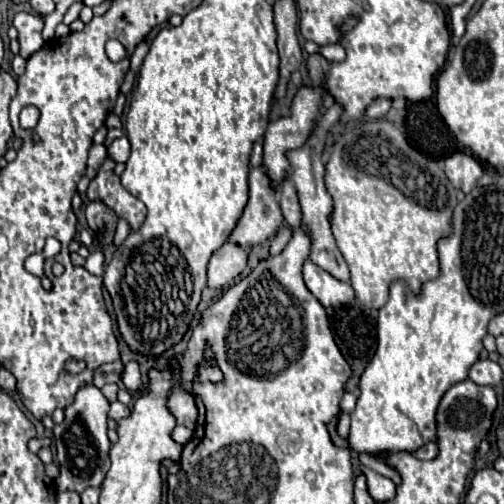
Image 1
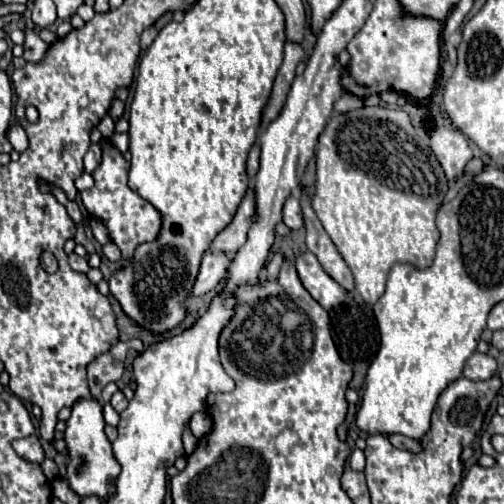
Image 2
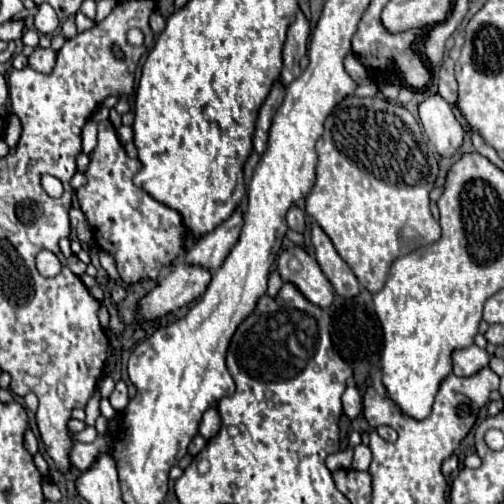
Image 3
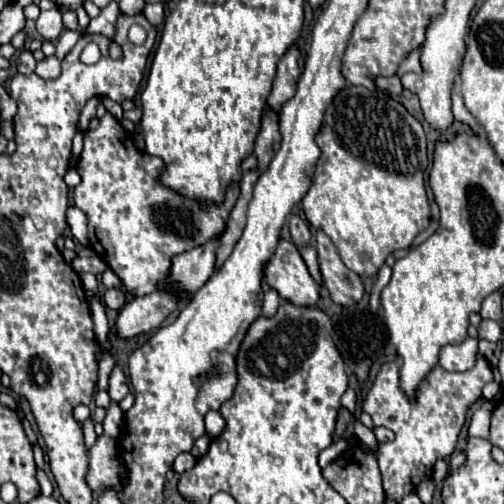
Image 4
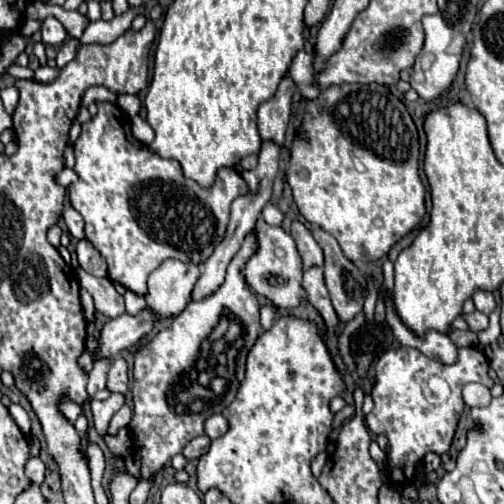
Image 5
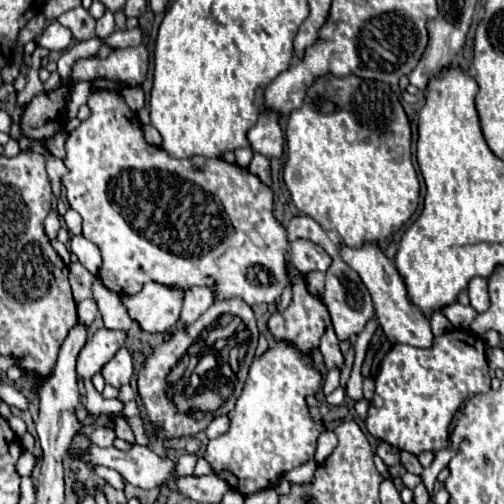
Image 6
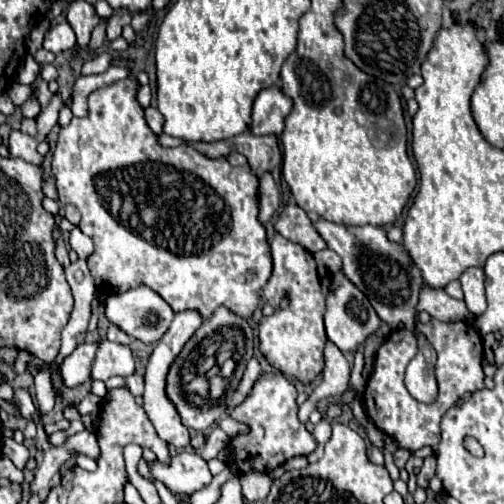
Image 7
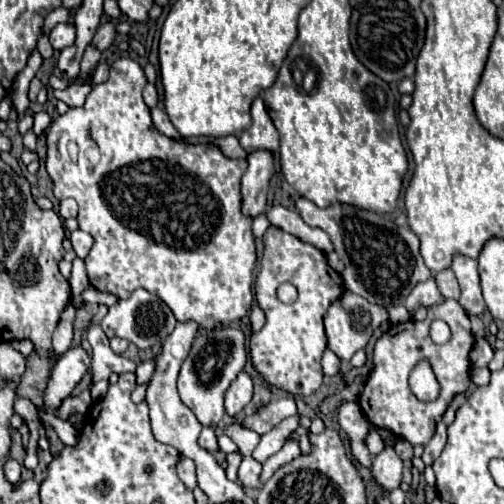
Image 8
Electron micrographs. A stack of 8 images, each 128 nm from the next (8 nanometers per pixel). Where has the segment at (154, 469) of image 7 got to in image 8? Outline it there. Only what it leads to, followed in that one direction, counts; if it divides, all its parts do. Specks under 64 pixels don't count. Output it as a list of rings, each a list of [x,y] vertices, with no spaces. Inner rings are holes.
[[[182,458],[178,462],[178,476],[180,476],[180,480],[188,488],[194,488],[196,486],[196,472],[194,470],[196,470],[196,466],[194,466],[194,462],[190,458]]]

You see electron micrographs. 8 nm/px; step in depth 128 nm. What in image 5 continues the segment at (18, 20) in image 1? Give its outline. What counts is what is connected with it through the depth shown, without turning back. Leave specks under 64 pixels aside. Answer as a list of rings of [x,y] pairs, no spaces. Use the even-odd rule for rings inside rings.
[[[42,66],[42,68],[38,68],[38,70],[36,70],[36,74],[34,74],[34,80],[36,80],[36,82],[44,82],[44,84],[48,84],[48,82],[56,80],[56,76],[58,76],[58,68]]]

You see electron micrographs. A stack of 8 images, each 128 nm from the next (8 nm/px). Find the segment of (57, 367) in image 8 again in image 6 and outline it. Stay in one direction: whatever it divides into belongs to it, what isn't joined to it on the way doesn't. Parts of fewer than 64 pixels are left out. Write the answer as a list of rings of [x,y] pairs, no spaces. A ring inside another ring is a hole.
[[[100,328],[92,338],[88,338],[86,346],[80,350],[76,360],[76,374],[80,380],[90,380],[94,374],[102,370],[102,366],[116,354],[122,346],[126,334]]]

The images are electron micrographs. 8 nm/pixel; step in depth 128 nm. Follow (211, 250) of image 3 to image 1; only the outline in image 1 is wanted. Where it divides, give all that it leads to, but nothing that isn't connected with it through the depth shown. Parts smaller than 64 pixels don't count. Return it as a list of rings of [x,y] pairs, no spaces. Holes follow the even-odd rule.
[[[264,168],[250,170],[250,198],[248,204],[230,234],[230,242],[252,248],[274,236],[282,226],[282,212],[276,202],[276,192],[270,188],[270,182],[264,174]]]

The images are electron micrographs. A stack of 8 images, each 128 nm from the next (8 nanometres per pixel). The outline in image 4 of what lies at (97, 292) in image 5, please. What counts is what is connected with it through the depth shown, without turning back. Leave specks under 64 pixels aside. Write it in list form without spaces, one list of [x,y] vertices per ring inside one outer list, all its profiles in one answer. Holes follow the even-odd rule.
[[[108,289],[103,296],[103,300],[107,308],[119,310],[119,307],[121,309],[125,304],[125,294],[117,289]]]

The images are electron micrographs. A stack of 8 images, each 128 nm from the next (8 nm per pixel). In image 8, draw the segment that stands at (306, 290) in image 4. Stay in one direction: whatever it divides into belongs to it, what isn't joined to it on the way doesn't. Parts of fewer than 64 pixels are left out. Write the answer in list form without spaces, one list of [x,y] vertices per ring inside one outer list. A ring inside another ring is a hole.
[[[120,58],[114,64],[110,64],[110,78],[104,84],[98,84],[90,90],[90,94],[86,96],[84,106],[78,108],[68,108],[66,114],[58,116],[52,126],[46,132],[46,144],[48,144],[48,154],[46,154],[46,170],[54,182],[54,196],[58,200],[64,198],[74,198],[78,202],[78,222],[80,228],[84,232],[90,232],[94,238],[94,246],[90,250],[90,254],[86,256],[86,270],[88,270],[88,278],[90,284],[100,290],[100,292],[108,292],[114,294],[118,298],[128,298],[134,290],[144,288],[150,294],[156,294],[158,298],[162,298],[170,310],[174,312],[178,322],[184,320],[194,320],[200,328],[204,330],[212,330],[218,326],[228,326],[236,320],[240,320],[242,316],[246,316],[250,304],[252,304],[252,270],[254,270],[254,262],[256,262],[256,248],[254,248],[254,238],[252,238],[252,220],[242,216],[240,212],[240,178],[242,172],[246,170],[248,162],[244,158],[232,160],[226,158],[216,146],[210,144],[180,144],[168,136],[164,136],[162,132],[156,132],[156,128],[152,128],[152,116],[150,116],[150,108],[144,104],[142,100],[142,90],[148,84],[144,70],[130,58]]]

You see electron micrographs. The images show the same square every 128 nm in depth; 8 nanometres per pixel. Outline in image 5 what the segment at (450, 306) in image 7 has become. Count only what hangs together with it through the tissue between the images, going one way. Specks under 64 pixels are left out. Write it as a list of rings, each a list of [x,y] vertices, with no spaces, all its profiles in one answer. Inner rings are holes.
[[[474,310],[472,314],[462,314],[462,318],[464,318],[464,320],[468,322],[468,326],[470,326],[472,330],[476,330],[476,332],[488,328],[488,316],[482,314],[482,312],[478,312],[478,310]]]

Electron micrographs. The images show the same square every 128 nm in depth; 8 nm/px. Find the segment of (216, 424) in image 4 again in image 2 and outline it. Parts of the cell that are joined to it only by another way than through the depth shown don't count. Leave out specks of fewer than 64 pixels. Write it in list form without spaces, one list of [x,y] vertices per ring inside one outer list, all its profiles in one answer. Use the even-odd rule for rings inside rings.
[[[196,412],[190,420],[190,430],[196,438],[206,436],[212,430],[212,424],[208,424],[208,414],[206,412]]]

